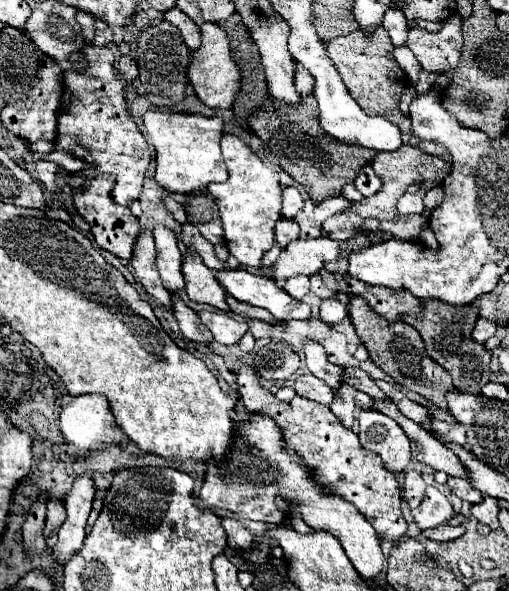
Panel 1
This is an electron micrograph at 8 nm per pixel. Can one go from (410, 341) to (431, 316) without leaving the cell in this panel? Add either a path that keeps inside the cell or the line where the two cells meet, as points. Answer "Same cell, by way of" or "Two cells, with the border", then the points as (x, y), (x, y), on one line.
Two cells, with the border (402, 319), (404, 322), (410, 323), (420, 333), (427, 355), (440, 364), (444, 370), (447, 370), (448, 374), (451, 374), (454, 389)

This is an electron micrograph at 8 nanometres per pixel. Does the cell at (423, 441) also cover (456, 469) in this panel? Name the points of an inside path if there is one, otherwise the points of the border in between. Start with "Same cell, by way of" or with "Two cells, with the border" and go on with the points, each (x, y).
Same cell, by way of (439, 455)

